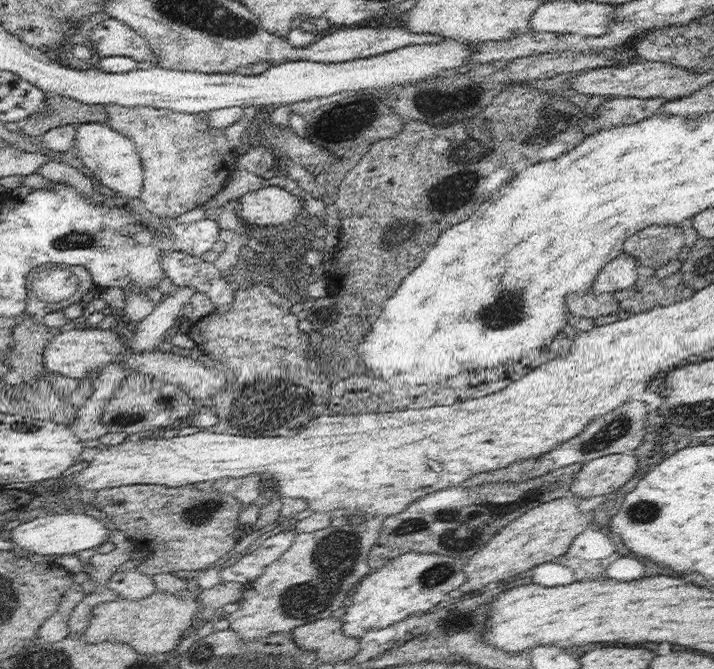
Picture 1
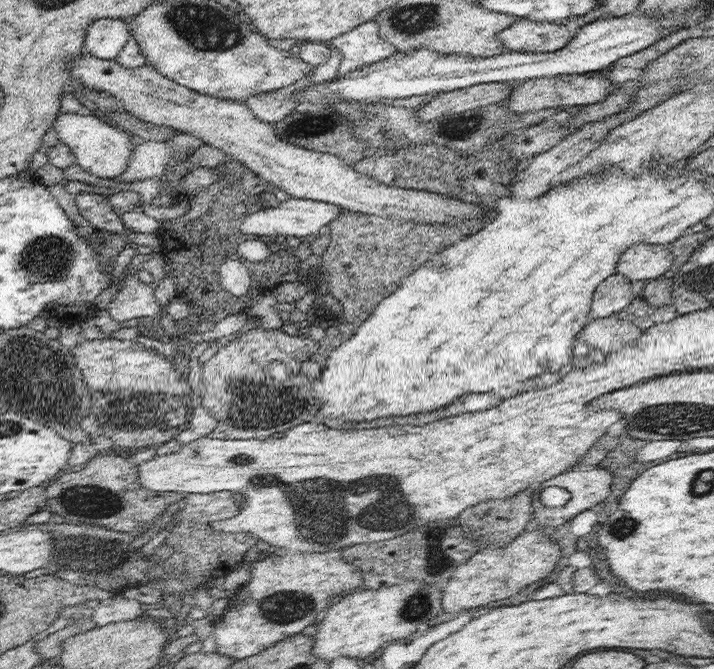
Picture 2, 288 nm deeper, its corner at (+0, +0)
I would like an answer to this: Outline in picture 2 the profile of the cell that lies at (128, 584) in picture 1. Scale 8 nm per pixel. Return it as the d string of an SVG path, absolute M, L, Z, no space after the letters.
M115 592L111 598L101 600L93 610L91 618L95 626L107 626L111 622L121 622L121 620L131 620L137 618L141 612L141 602L133 598L123 598L119 592Z

